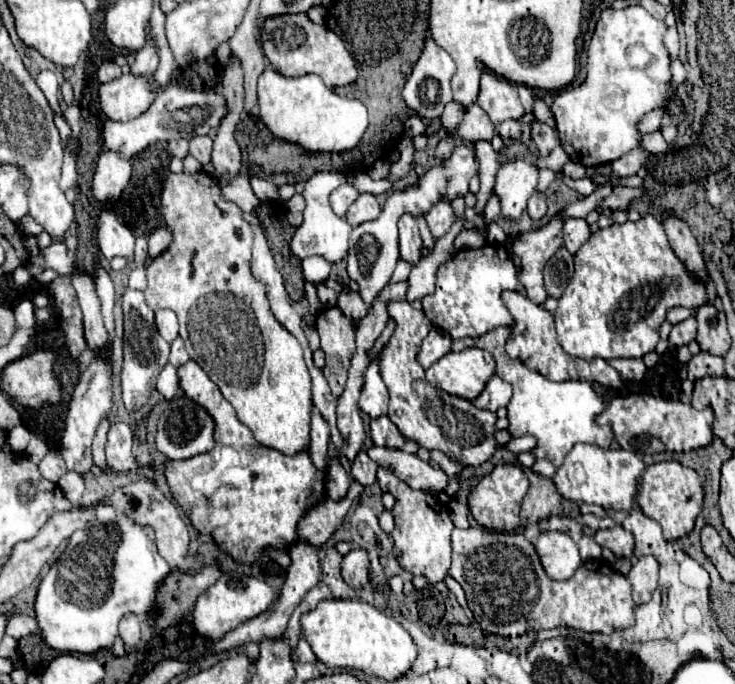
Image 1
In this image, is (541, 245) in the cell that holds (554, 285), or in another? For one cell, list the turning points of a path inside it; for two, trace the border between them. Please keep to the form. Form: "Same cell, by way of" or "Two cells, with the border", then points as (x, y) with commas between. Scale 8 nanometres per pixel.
Two cells, with the border (548, 296), (544, 287), (543, 270), (545, 264), (551, 259), (551, 256), (554, 256), (556, 254), (556, 251), (561, 246), (564, 245)

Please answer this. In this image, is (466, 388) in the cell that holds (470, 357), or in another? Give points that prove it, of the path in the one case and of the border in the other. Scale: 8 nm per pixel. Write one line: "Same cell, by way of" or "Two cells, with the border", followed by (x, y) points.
Same cell, by way of (465, 371)

